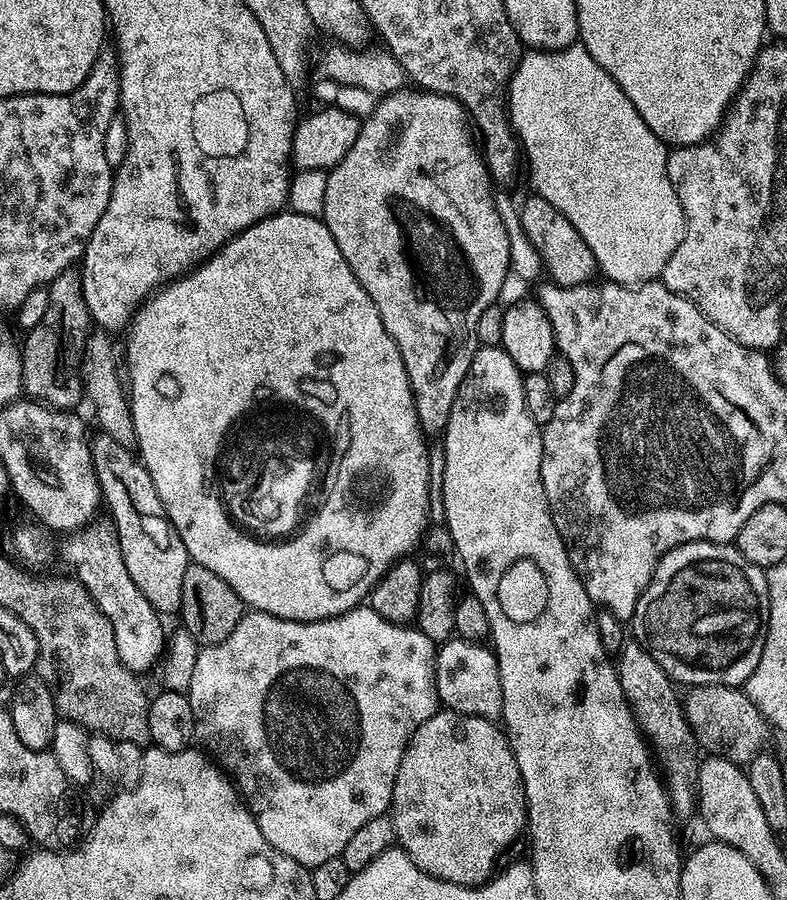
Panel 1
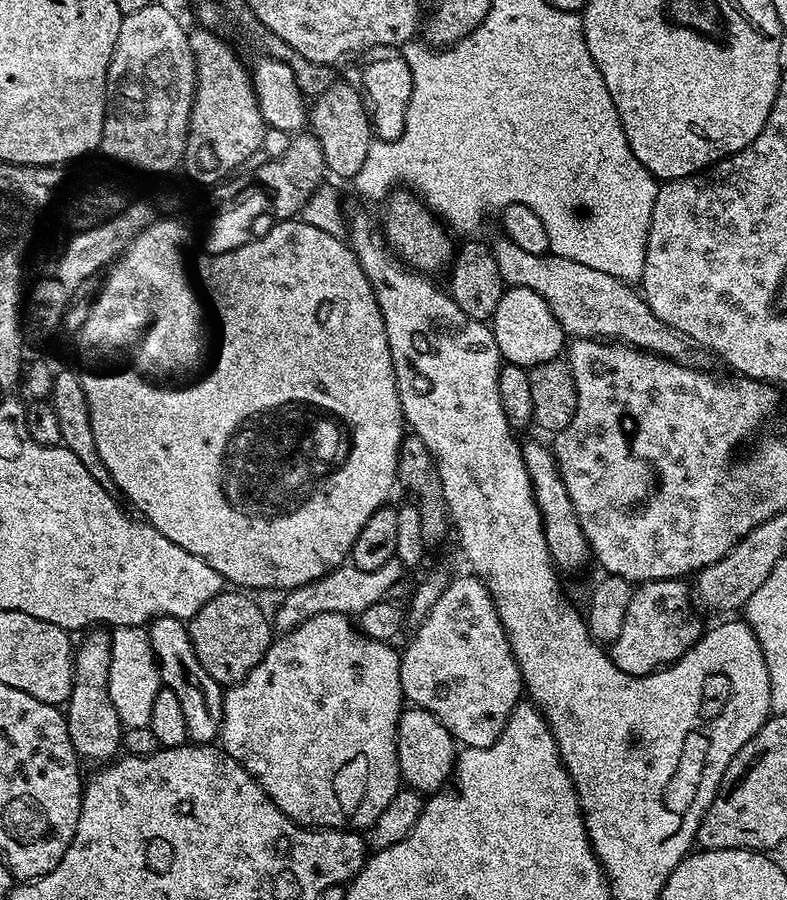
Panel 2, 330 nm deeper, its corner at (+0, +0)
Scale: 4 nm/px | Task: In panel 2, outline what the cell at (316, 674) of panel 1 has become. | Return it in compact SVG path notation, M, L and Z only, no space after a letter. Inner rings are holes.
M322 613L298 624L292 632L285 632L273 639L266 650L262 662L246 674L242 682L231 685L224 692L224 717L218 737L219 747L227 756L234 757L251 776L266 790L266 794L289 816L295 824L303 824L306 828L338 828L341 830L368 830L372 823L386 810L390 798L400 791L402 777L400 763L396 753L396 731L400 721L400 713L406 707L404 691L400 685L400 652L392 649L391 643L382 640L371 640L360 631L359 627L347 615L342 613Z

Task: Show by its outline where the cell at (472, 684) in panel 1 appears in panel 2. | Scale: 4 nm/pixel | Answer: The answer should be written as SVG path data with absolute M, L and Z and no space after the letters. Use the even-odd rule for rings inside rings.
M475 574L467 575L460 576L457 580L456 577L449 579L448 588L442 590L442 598L438 598L438 602L434 602L434 610L430 610L430 614L426 614L424 621L415 627L413 632L416 633L413 634L412 641L405 648L402 648L400 652L400 685L404 691L405 701L409 705L434 714L434 718L438 718L438 722L442 722L442 726L446 726L446 730L452 735L457 745L464 748L488 748L502 734L510 714L516 709L516 705L521 703L525 687L524 679L520 677L520 671L518 670L518 662L514 658L514 654L510 650L510 642L506 638L506 630L498 618L498 610L494 606L490 590L479 576Z

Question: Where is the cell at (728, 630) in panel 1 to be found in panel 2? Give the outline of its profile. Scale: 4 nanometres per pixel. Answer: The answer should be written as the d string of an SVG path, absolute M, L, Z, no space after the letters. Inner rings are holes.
M683 579L647 580L633 591L618 638L610 645L614 666L631 676L649 676L676 663L702 635L700 620L692 613L694 600Z

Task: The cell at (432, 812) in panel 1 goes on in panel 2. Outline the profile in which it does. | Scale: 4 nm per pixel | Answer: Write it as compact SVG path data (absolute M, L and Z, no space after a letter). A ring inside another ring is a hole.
M408 706L400 713L396 731L396 753L403 783L421 794L431 794L439 792L451 781L456 767L458 745L446 726L442 726L442 722L434 718L434 714Z

